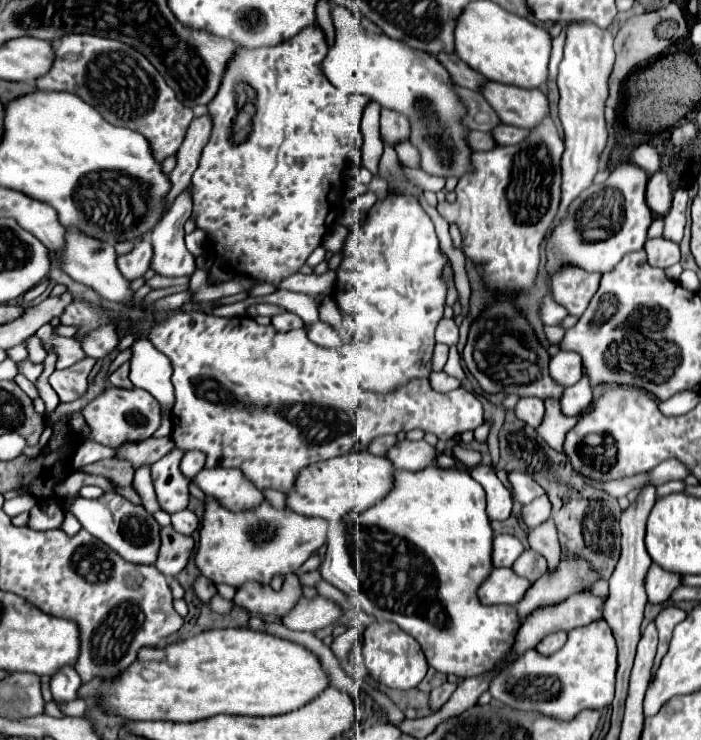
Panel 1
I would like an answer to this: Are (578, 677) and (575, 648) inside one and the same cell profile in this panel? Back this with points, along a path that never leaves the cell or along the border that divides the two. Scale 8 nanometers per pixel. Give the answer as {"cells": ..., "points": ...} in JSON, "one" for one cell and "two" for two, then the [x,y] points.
{"cells":"one","points":[[580,676],[576,668]]}

